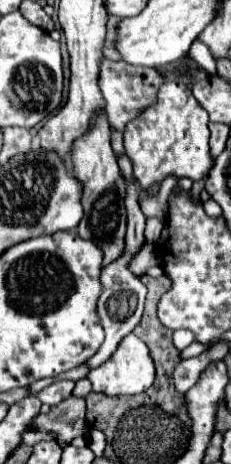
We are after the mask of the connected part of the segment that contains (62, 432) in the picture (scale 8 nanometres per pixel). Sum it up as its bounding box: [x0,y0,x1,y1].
[33,396,85,448]

